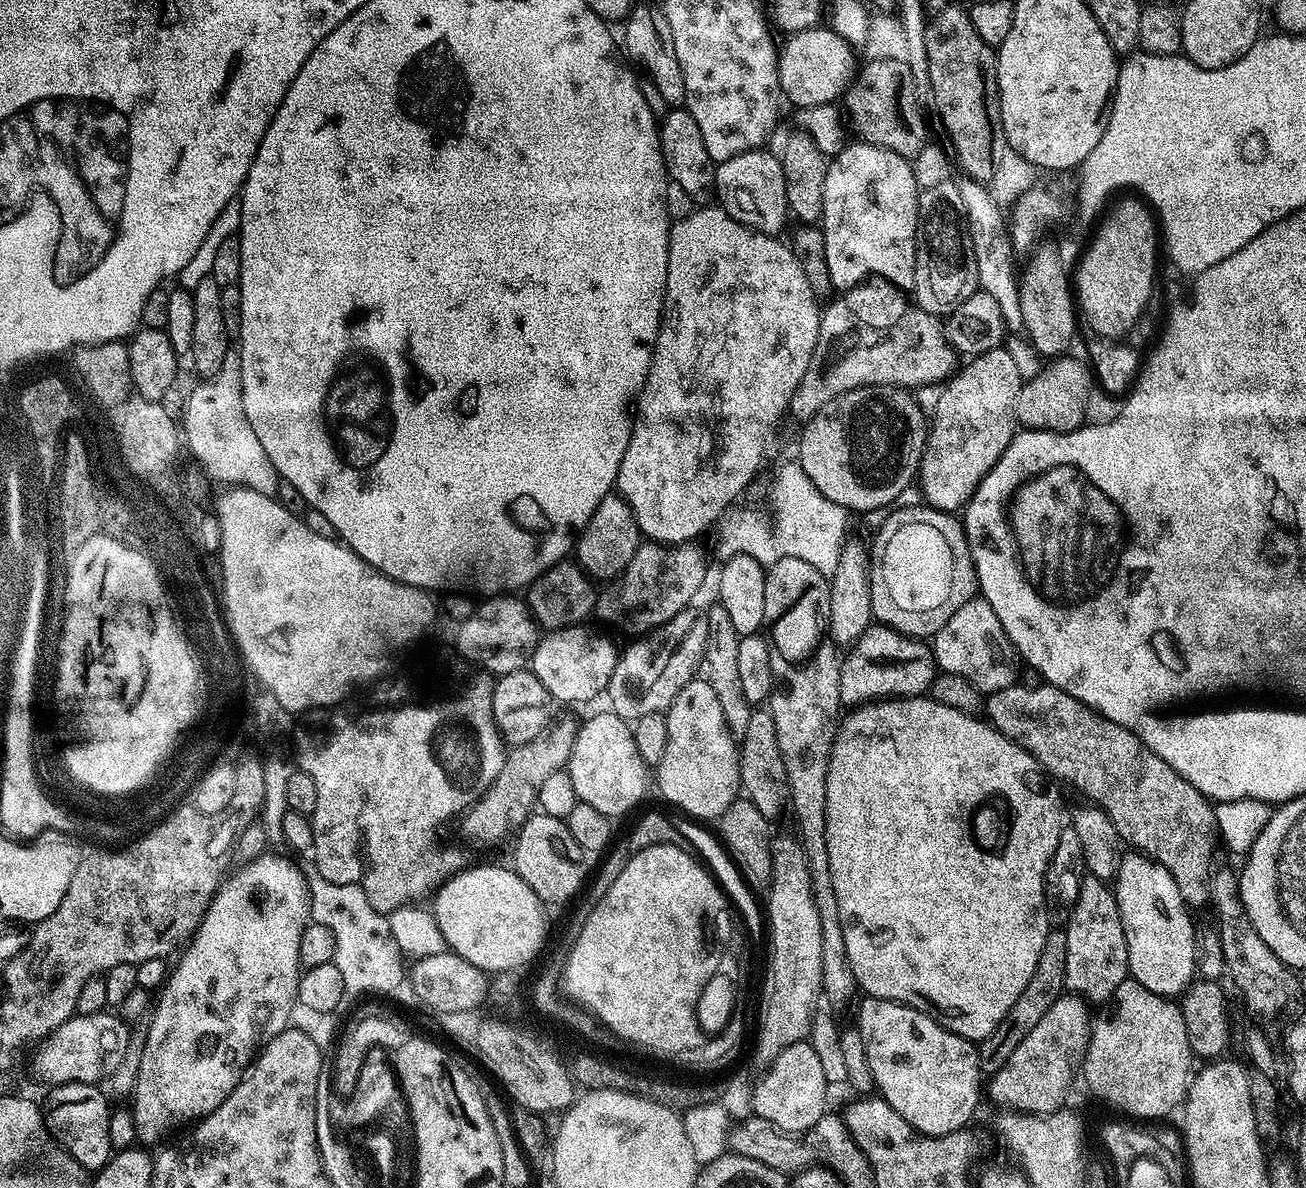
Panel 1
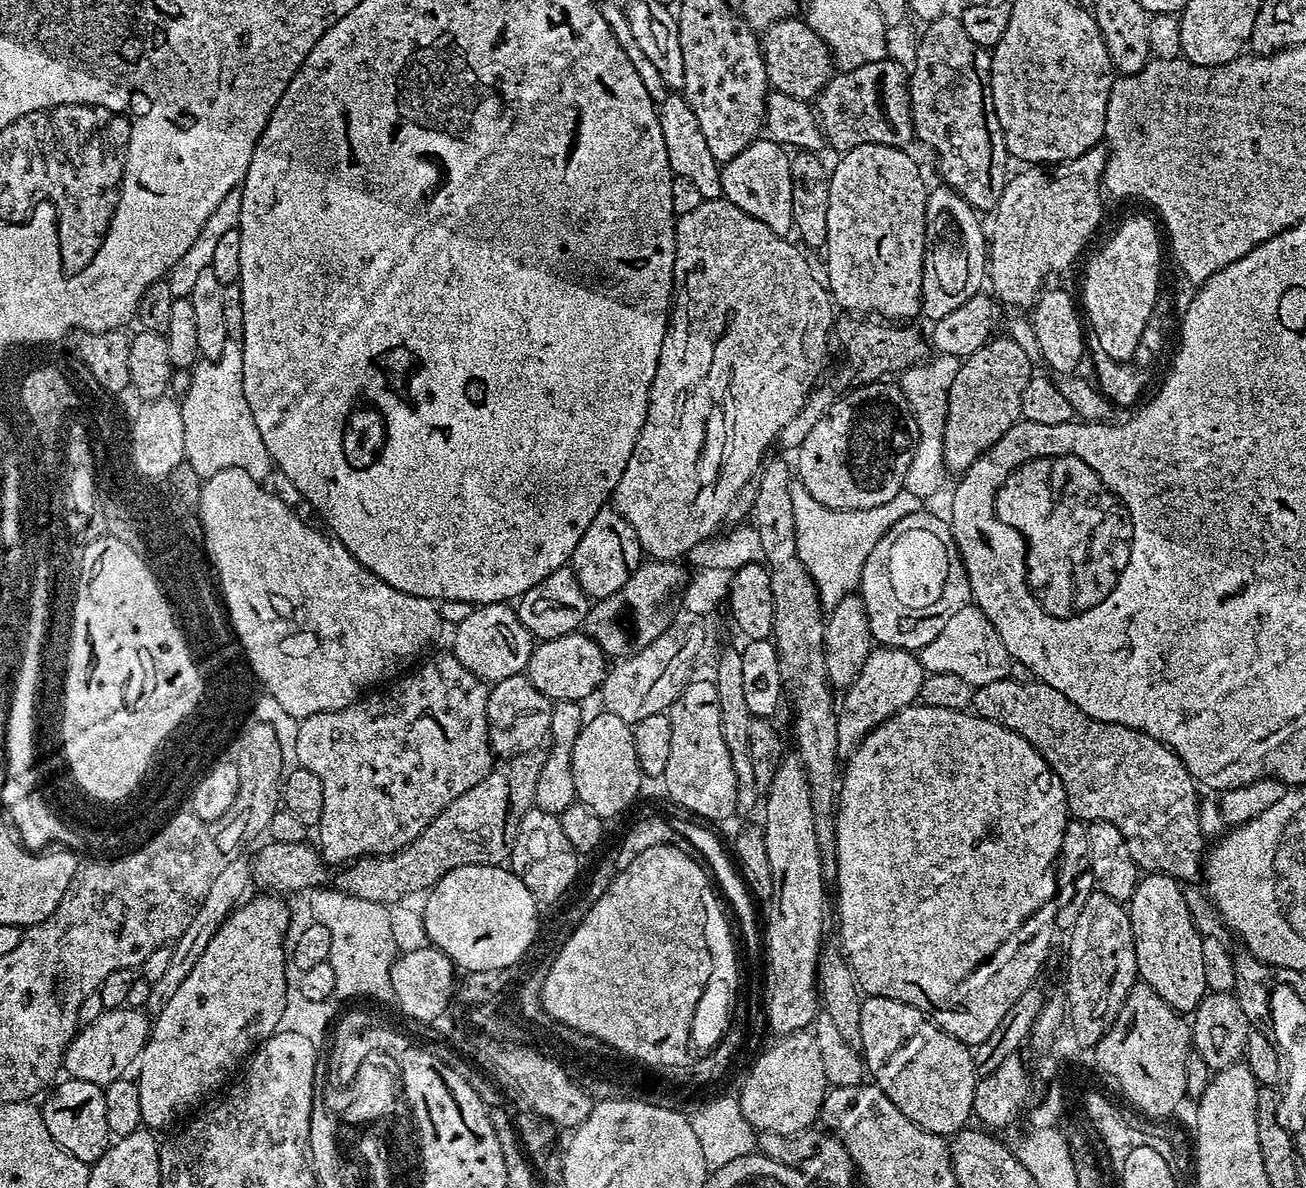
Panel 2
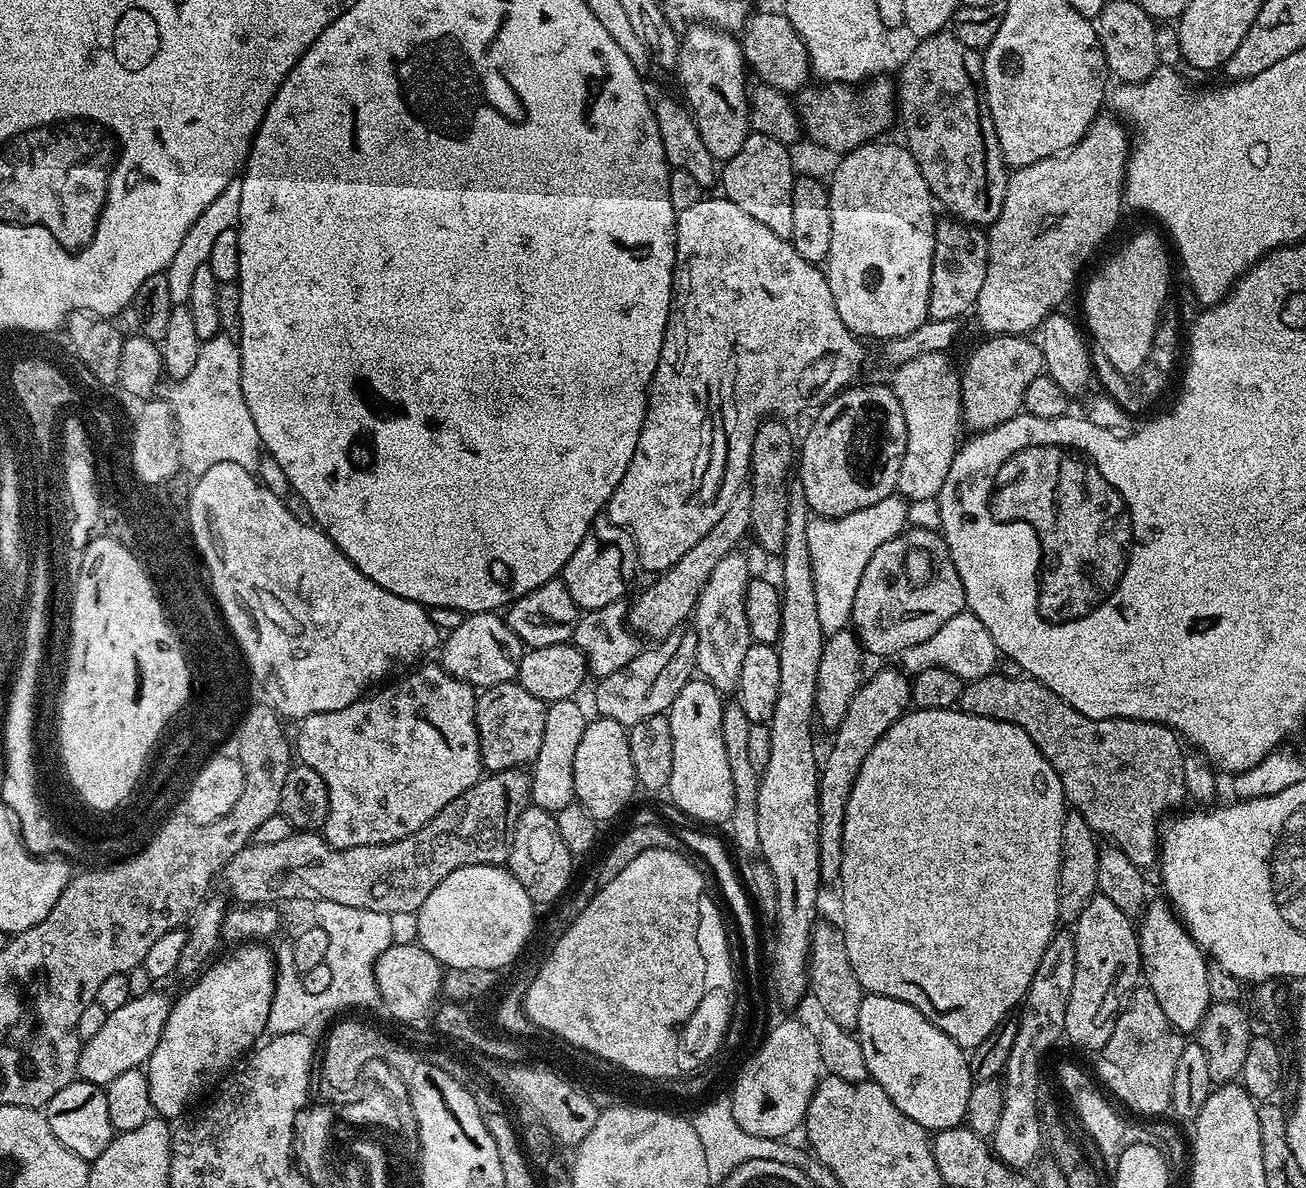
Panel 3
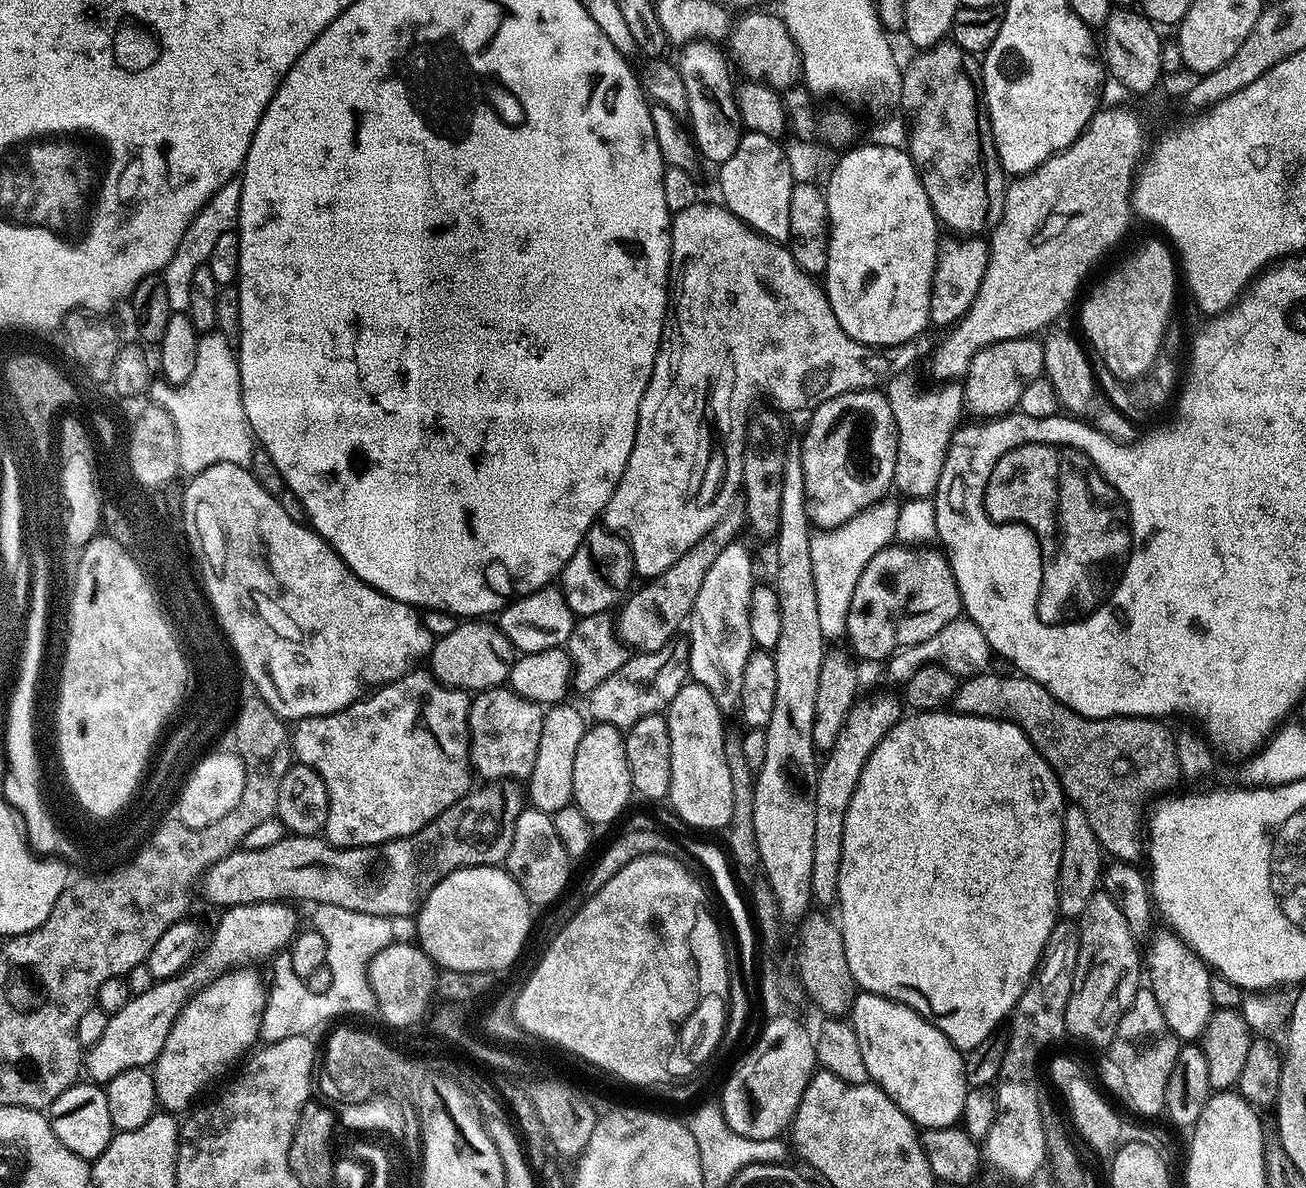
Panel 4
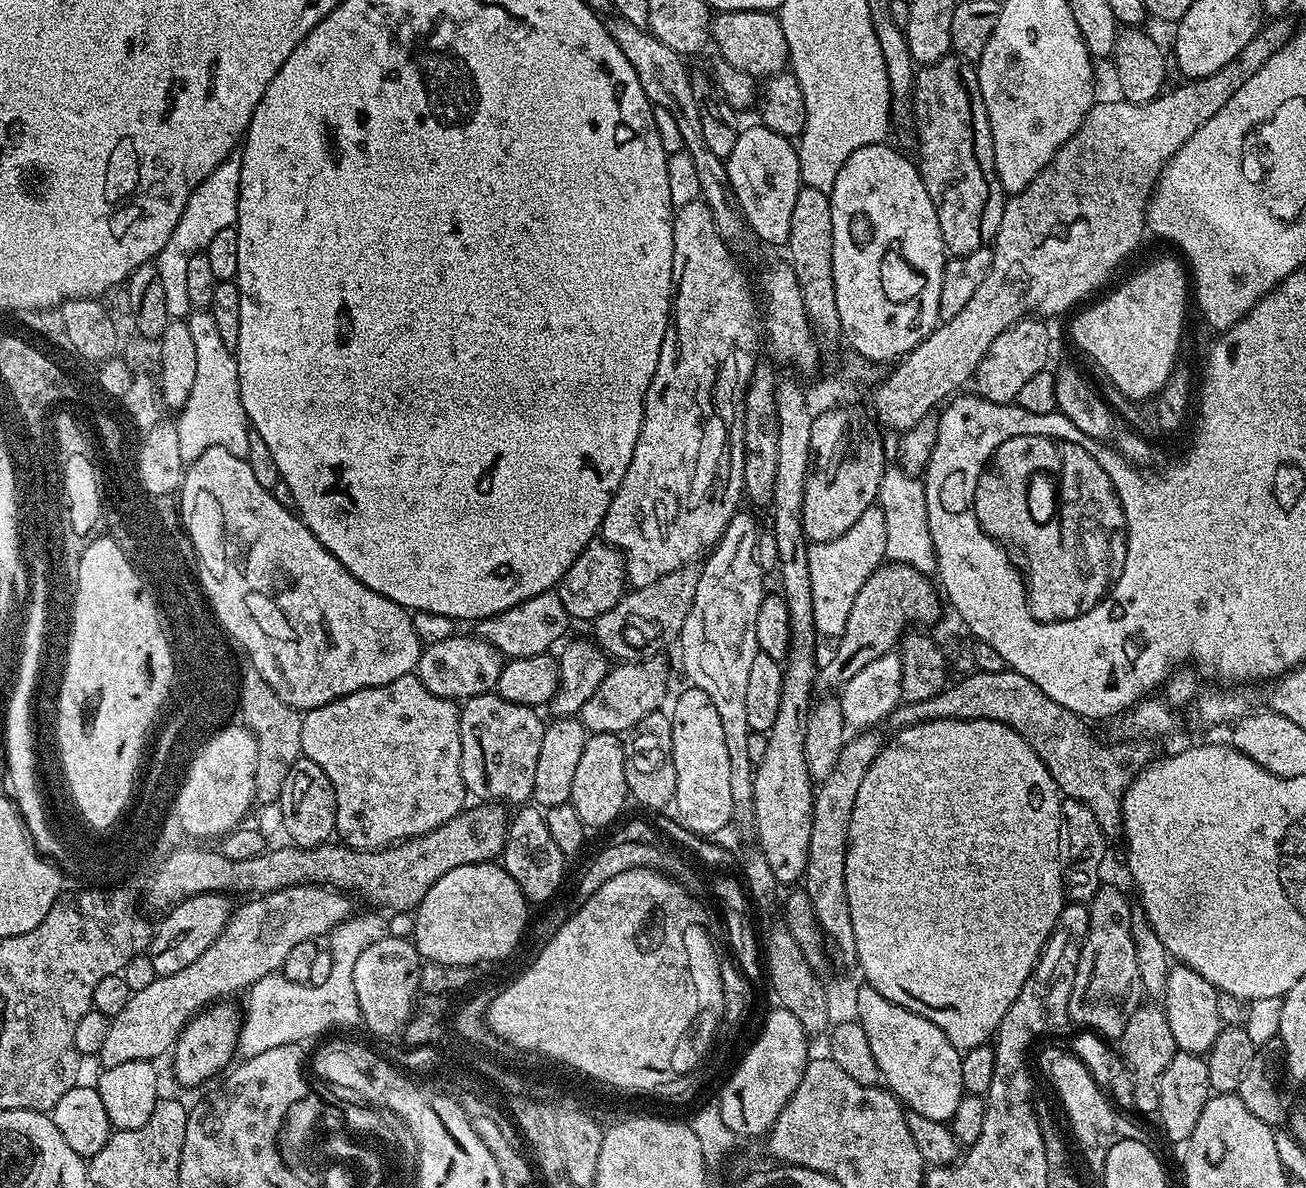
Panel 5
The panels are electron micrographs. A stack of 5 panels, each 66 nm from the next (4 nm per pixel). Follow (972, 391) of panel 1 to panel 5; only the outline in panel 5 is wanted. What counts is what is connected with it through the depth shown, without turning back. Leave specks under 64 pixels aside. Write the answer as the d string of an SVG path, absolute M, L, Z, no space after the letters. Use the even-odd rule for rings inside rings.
M1040 318L1022 319L1002 334L998 334L994 342L990 342L990 350L986 350L976 367L974 385L976 384L975 391L979 395L985 396L990 402L1013 403L1018 390L1026 386L1026 381L1049 367L1048 355L1052 352L1052 340L1048 337L1048 328L1043 323L1047 324Z

